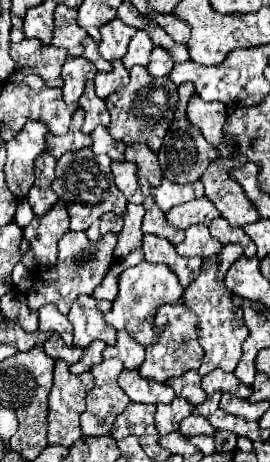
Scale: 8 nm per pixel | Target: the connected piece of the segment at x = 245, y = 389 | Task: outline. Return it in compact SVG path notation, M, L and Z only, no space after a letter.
M212 370L202 378L202 388L210 396L214 392L228 392L238 398L248 398L252 394L252 388L242 384L232 372L222 372L222 370Z

